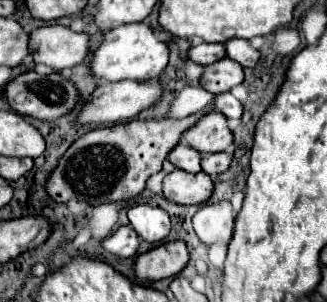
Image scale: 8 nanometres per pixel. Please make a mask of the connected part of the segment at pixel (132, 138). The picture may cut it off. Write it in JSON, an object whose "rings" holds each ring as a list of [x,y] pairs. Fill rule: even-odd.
{"rings":[[[208,109],[178,121],[130,119],[126,123],[116,123],[110,127],[98,127],[94,131],[88,131],[86,135],[82,135],[68,147],[68,151],[60,157],[56,169],[50,173],[46,181],[48,197],[58,203],[70,201],[70,199],[64,199],[64,183],[66,183],[66,187],[70,187],[72,191],[72,199],[78,199],[78,201],[84,199],[88,205],[98,205],[104,201],[128,201],[144,191],[146,179],[162,169],[162,163],[166,157],[178,169],[198,173],[202,155],[196,149],[182,145],[178,141],[182,133],[190,125],[194,125],[204,113],[208,113]]]}

